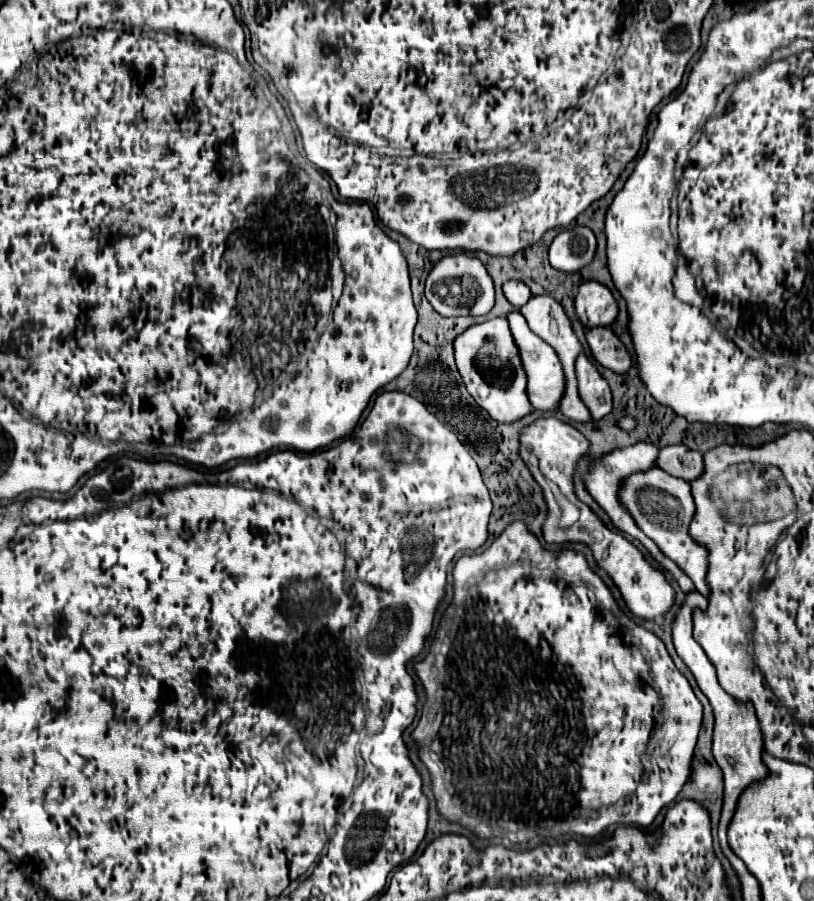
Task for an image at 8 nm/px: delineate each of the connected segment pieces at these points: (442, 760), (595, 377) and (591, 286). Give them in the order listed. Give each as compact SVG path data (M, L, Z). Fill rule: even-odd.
M514 521L514 525L508 525L484 553L474 555L472 565L476 567L472 567L472 571L462 573L460 563L464 563L464 559L460 559L458 567L454 569L454 599L442 613L440 625L434 633L434 639L430 641L430 659L424 659L414 665L416 670L419 664L426 667L422 677L426 701L422 707L420 723L424 723L422 727L426 731L424 749L430 749L430 757L432 761L436 761L436 773L442 773L442 787L436 787L434 795L438 813L450 823L466 827L478 839L506 837L516 843L530 841L536 837L558 837L566 833L594 837L614 823L648 827L660 813L660 809L674 801L684 783L690 779L690 763L702 727L702 703L694 695L686 677L676 669L672 657L666 651L666 645L652 631L636 625L628 615L618 609L616 601L610 599L610 595L604 591L604 581L588 567L584 555L572 549L544 549L538 537L532 535L526 525L522 525L522 521ZM650 737L654 737L652 741L660 749L656 753L656 759L652 759L652 775L644 775L644 755L650 747ZM642 781L646 781L646 785L642 787L642 795L636 795L636 789Z
M580 355L576 359L576 373L580 397L590 409L592 417L594 419L606 417L612 411L612 391L608 381L600 375L596 365L586 355Z
M586 281L576 295L576 315L586 329L608 327L618 317L618 303L606 285Z

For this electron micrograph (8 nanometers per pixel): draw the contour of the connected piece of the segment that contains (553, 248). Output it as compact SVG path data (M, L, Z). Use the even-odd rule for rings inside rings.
M584 225L562 231L550 245L550 265L564 273L576 273L586 267L596 253L596 235Z

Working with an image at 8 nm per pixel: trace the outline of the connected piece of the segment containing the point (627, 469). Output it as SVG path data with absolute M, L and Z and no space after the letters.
M636 443L636 445L632 445L632 447L624 447L624 449L616 449L616 451L612 451L610 455L606 455L604 459L600 459L598 463L594 463L594 467L590 469L590 473L584 477L584 483L586 483L586 487L588 487L588 491L592 493L592 497L600 503L600 507L610 515L610 519L614 521L614 525L618 527L618 529L622 529L624 533L628 533L628 535L632 535L632 537L636 537L648 551L650 551L650 555L664 567L664 569L668 569L672 575L674 575L674 579L678 581L678 585L680 585L680 589L684 591L684 593L690 593L690 591L694 591L694 583L690 581L690 577L672 561L672 559L668 559L660 549L658 549L658 545L650 539L650 537L646 537L644 533L642 533L642 529L638 529L638 525L634 523L634 519L630 517L630 513L628 513L628 509L626 509L626 505L620 501L620 495L618 495L618 491L620 491L620 485L624 483L624 479L626 477L630 477L632 473L640 473L640 471L646 471L646 469L652 469L654 467L654 459L658 459L658 447L656 445L652 445L652 443Z

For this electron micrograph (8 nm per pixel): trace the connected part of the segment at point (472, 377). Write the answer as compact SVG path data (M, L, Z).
M506 317L490 319L466 329L466 333L456 337L454 353L468 393L494 421L514 423L532 413L532 405L526 397L526 369L522 369L518 345L514 345Z

